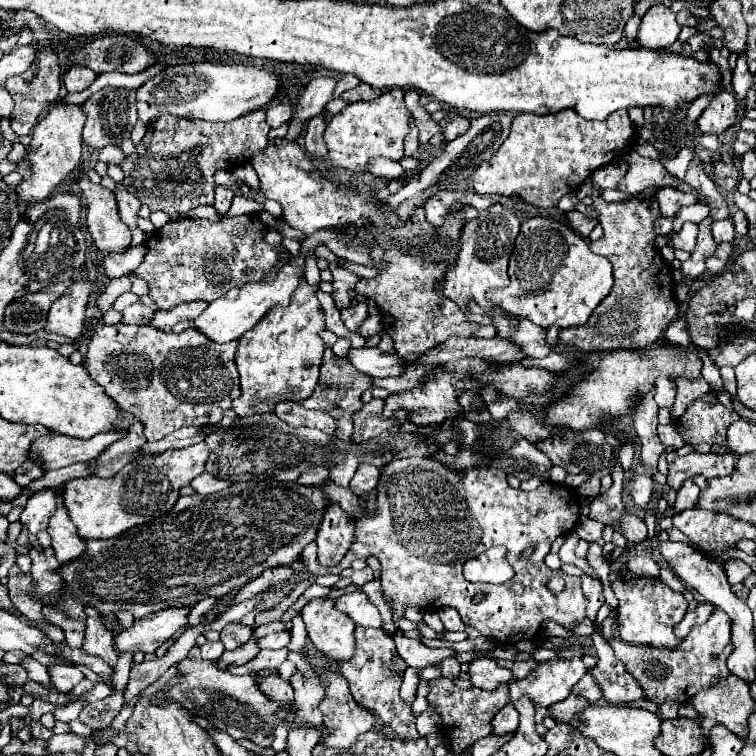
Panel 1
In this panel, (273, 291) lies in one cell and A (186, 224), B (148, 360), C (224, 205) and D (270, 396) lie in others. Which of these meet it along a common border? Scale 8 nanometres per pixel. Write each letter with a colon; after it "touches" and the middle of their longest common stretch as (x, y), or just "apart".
A: touches (235, 286)
B: touches (210, 338)
C: apart
D: touches (272, 309)

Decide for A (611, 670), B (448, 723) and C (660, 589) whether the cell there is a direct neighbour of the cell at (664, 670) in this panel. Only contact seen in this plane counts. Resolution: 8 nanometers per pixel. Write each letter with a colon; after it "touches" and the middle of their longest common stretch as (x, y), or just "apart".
A: touches (627, 670)
B: apart
C: touches (647, 644)

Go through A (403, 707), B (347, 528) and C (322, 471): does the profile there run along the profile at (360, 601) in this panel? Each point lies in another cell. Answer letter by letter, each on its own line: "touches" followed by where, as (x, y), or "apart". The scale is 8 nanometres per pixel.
A: touches (368, 626)
B: apart
C: apart

